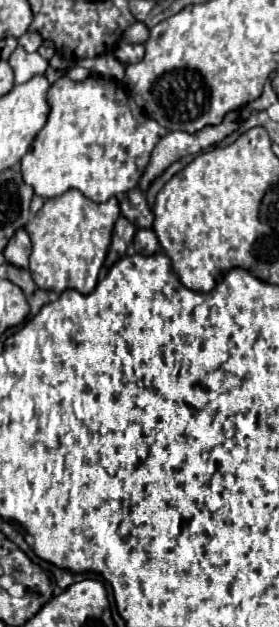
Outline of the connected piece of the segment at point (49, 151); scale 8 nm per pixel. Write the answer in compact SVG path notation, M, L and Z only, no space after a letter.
M92 74L82 82L74 82L66 76L60 76L46 92L46 102L50 106L48 120L44 128L36 134L32 142L32 152L28 152L22 158L22 176L26 184L34 188L38 196L44 200L64 194L70 188L80 190L90 198L92 202L106 202L108 198L116 196L118 192L128 192L138 186L154 146L160 142L160 138L168 132L166 128L158 126L154 118L146 116L134 100L128 96L128 92L118 86L116 80L104 78L100 74Z

